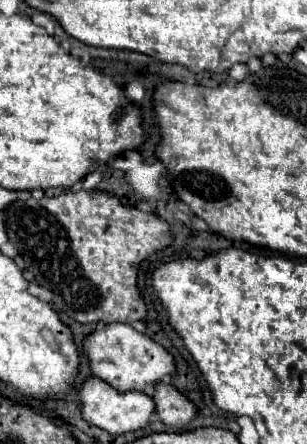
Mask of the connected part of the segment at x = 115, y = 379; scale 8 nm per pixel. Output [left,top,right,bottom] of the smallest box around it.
[83,322,177,392]

